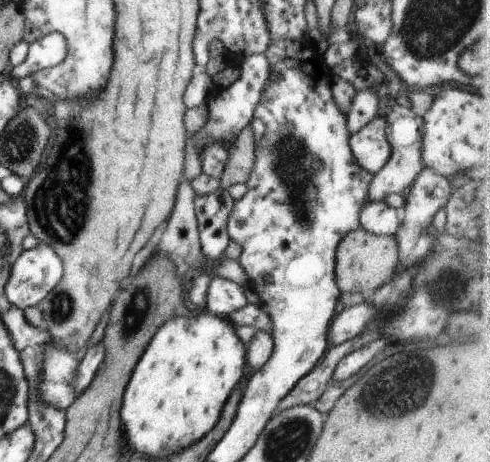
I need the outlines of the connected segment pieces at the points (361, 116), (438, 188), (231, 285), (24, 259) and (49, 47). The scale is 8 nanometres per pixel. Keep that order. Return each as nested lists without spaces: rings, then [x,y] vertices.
[[[357,90],[356,96],[352,98],[352,106],[348,110],[347,124],[349,136],[362,130],[378,114],[380,100],[376,92],[372,90]]]
[[[426,167],[420,171],[420,174],[416,175],[409,188],[410,190],[407,190],[404,195],[404,216],[402,216],[402,222],[394,234],[396,244],[398,244],[400,262],[398,262],[398,268],[396,268],[393,276],[400,274],[402,270],[408,270],[412,264],[416,264],[420,258],[425,258],[434,249],[436,243],[434,236],[428,232],[428,228],[433,222],[434,215],[440,208],[446,208],[454,193],[449,178],[440,176]]]
[[[212,276],[207,292],[207,312],[227,318],[247,303],[245,288],[227,278]]]
[[[39,242],[35,248],[23,250],[12,265],[5,292],[6,298],[20,309],[34,307],[44,300],[62,278],[62,262],[52,248]]]
[[[58,33],[48,34],[36,42],[29,44],[26,60],[12,67],[9,77],[17,84],[20,79],[26,83],[39,70],[56,66],[66,56],[65,38]]]

